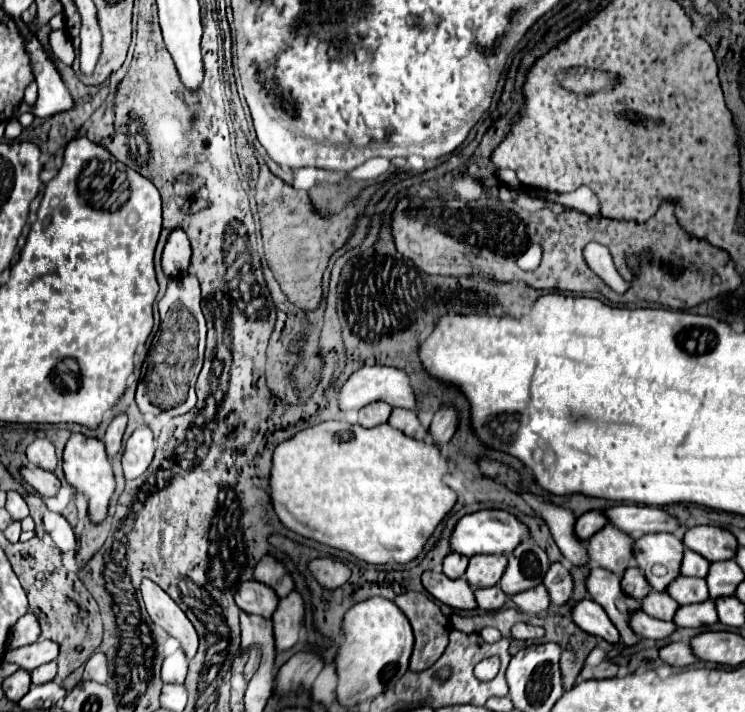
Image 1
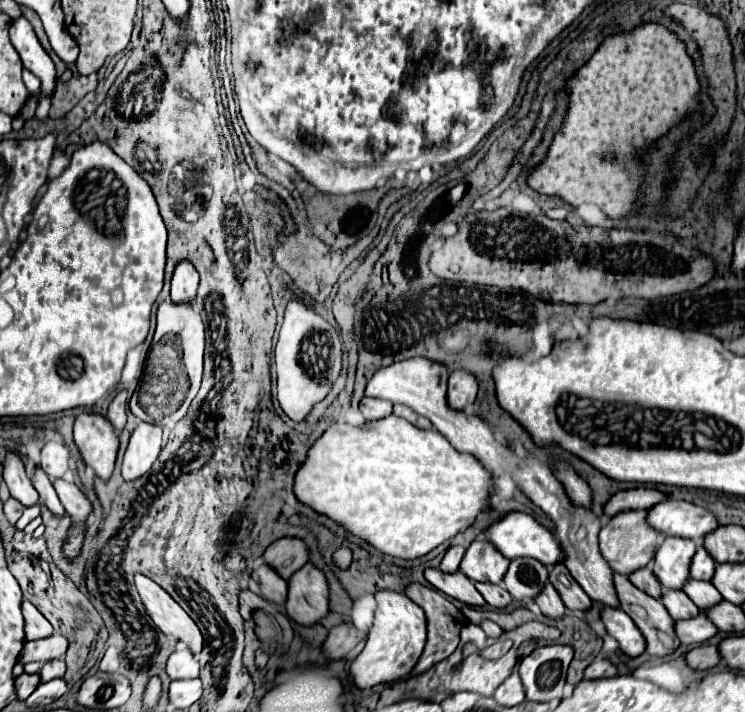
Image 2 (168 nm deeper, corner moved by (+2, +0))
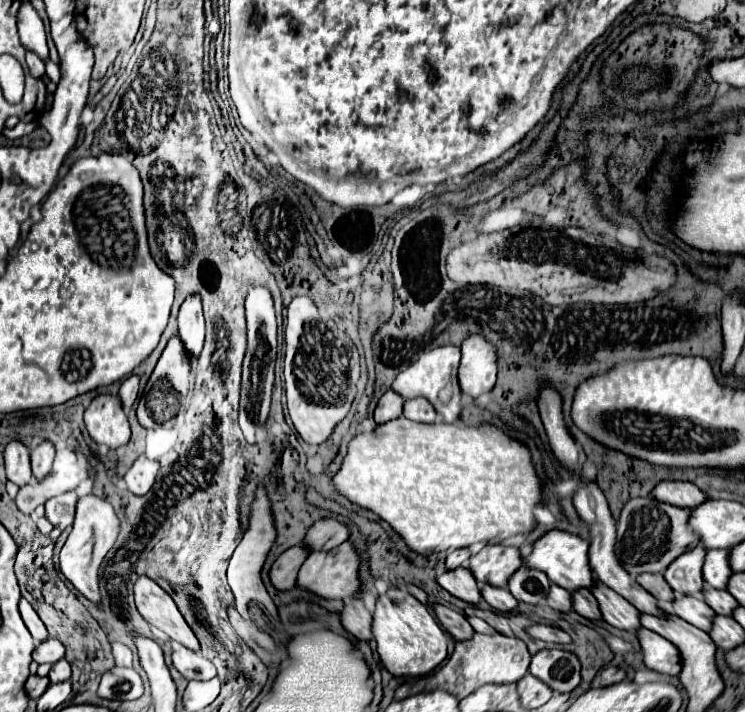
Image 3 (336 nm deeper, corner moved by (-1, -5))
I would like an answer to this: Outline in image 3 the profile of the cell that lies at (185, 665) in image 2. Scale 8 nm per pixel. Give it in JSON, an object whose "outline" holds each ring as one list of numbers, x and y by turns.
{"outline":[[193,650,173,652,173,666,185,680,209,680,217,674,215,666,205,656]]}

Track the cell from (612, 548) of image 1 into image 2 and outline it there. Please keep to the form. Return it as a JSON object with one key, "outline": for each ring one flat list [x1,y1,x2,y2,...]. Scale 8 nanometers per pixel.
{"outline":[[628,509,628,511,614,515,610,519,610,523,602,527,600,553,606,559,606,563,612,567,612,571,616,571,620,575,630,575,632,571,646,567,654,559,654,553,656,553,658,545,662,543,664,535,648,525,646,513,648,513,646,509]]}

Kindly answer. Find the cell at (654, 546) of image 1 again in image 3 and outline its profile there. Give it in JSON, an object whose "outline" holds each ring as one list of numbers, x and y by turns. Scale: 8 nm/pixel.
{"outline":[[697,546,693,550,687,550,667,566,663,576,677,594,697,594,703,590,703,578,701,578,703,558,705,550]]}

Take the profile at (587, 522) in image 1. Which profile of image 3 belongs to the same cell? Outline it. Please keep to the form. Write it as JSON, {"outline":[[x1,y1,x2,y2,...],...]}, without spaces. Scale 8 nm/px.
{"outline":[[661,482,653,488,651,496,657,502,667,502,679,508,693,508,705,500,705,494,691,482]]}

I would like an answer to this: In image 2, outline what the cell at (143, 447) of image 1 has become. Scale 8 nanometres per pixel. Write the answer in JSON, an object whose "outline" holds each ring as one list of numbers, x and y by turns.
{"outline":[[140,423,128,443,124,461,122,461,122,477,126,481,140,479,158,459,162,447,162,429,158,425]]}

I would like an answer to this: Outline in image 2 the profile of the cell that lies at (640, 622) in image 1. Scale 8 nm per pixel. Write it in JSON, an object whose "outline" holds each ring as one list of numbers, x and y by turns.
{"outline":[[702,611,698,617,694,619,686,619,686,621,678,621,676,623,676,635,682,643,686,645,700,645,708,639,712,639,714,635,718,635,718,627,706,617,706,613]]}

